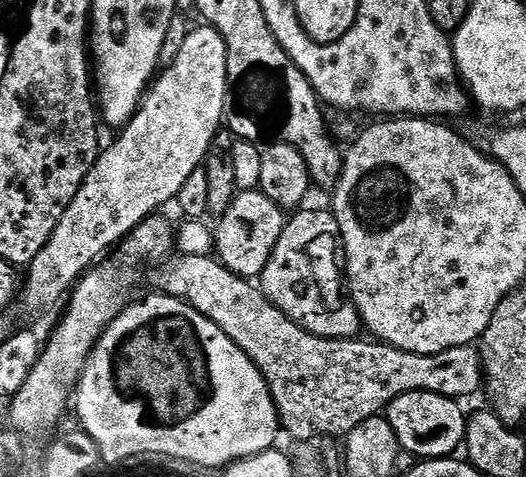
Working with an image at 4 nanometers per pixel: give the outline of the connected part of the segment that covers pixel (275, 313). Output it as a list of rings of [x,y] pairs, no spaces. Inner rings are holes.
[[[192,254],[192,256],[183,256],[180,260],[175,260],[172,264],[164,263],[159,273],[156,274],[155,280],[160,284],[162,291],[169,296],[177,296],[192,304],[194,308],[201,314],[205,314],[211,320],[214,320],[218,324],[221,331],[225,334],[229,334],[229,338],[233,341],[242,352],[246,352],[249,359],[251,359],[255,365],[262,372],[263,377],[267,379],[267,386],[271,389],[271,396],[275,400],[275,407],[279,409],[279,415],[281,417],[281,424],[284,429],[287,428],[294,435],[294,439],[298,440],[315,440],[316,438],[322,438],[321,436],[339,436],[339,438],[346,437],[348,432],[354,430],[357,426],[361,426],[361,422],[365,422],[369,418],[380,415],[386,408],[394,402],[401,394],[409,394],[410,392],[436,392],[442,396],[454,396],[456,398],[464,398],[463,396],[471,396],[475,391],[482,389],[485,384],[485,360],[481,355],[478,347],[466,344],[465,346],[457,346],[456,348],[450,348],[444,352],[438,352],[437,354],[413,354],[412,352],[406,352],[400,348],[394,348],[392,344],[384,344],[382,342],[376,342],[374,339],[368,338],[352,338],[349,340],[330,340],[324,336],[315,336],[312,332],[307,332],[301,327],[296,320],[290,320],[290,318],[279,309],[274,302],[267,296],[264,296],[262,291],[258,287],[255,288],[250,279],[238,276],[236,272],[231,272],[222,262],[220,262],[214,255],[201,256],[198,254]]]

